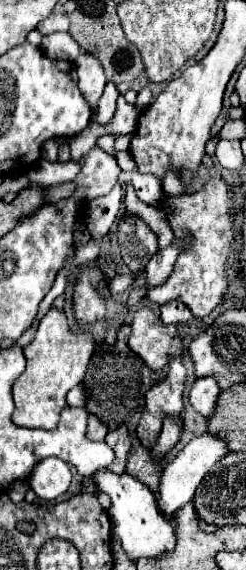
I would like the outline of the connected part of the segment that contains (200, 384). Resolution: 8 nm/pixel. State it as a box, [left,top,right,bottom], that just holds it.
[189,377,219,417]

